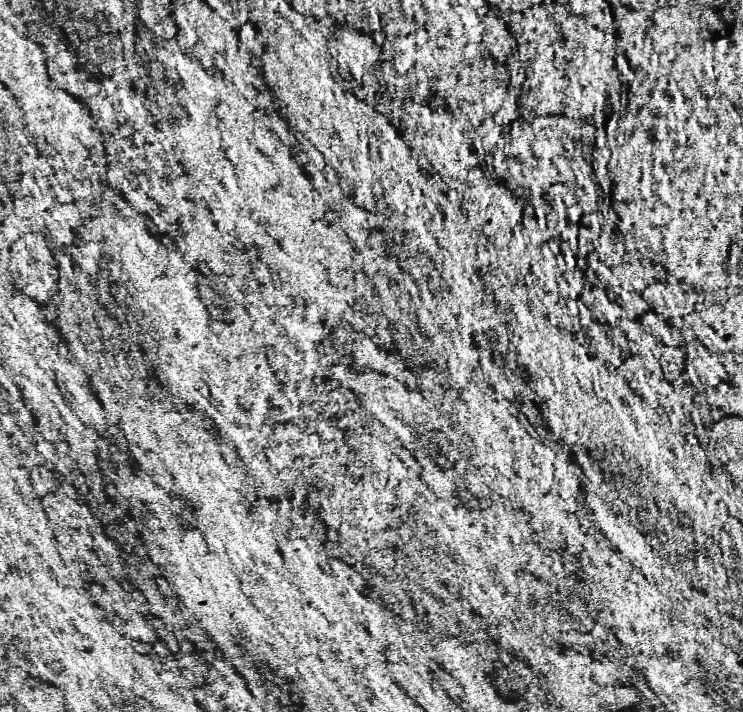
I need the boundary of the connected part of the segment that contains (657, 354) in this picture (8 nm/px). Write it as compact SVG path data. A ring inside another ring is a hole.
M656 344L656 348L648 356L660 366L668 382L676 380L686 366L686 354L682 348L670 348L666 344Z

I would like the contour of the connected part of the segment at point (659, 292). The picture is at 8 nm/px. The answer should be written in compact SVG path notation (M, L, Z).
M666 282L648 284L640 296L650 312L662 316L672 328L680 328L686 300L678 286Z

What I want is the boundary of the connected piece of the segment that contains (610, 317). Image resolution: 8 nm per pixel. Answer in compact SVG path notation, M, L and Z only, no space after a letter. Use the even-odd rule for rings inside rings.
M596 286L588 288L588 290L580 296L580 300L584 302L584 306L586 306L586 310L590 312L590 316L592 316L594 320L598 320L598 322L616 324L616 320L622 316L622 310L620 310L614 302L610 302L610 300L606 298L604 290L600 290L600 288L596 288Z

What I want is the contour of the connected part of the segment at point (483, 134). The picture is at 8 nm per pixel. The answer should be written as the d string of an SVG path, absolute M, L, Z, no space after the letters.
M494 118L484 120L476 134L474 134L474 146L480 154L494 154L502 148L502 130L500 130L500 122Z

